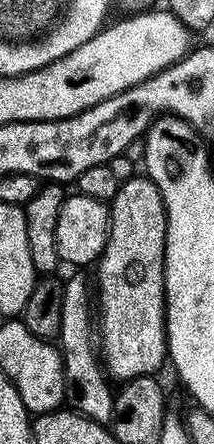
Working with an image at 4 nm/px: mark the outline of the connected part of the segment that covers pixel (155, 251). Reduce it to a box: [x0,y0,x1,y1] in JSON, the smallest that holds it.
[95,175,167,383]

